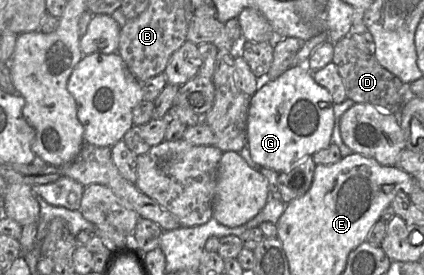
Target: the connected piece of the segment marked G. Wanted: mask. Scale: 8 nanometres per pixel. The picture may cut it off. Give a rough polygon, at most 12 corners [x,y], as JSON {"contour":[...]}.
{"contour":[[291,67],[250,96],[252,160],[284,173],[332,143],[333,105]]}

